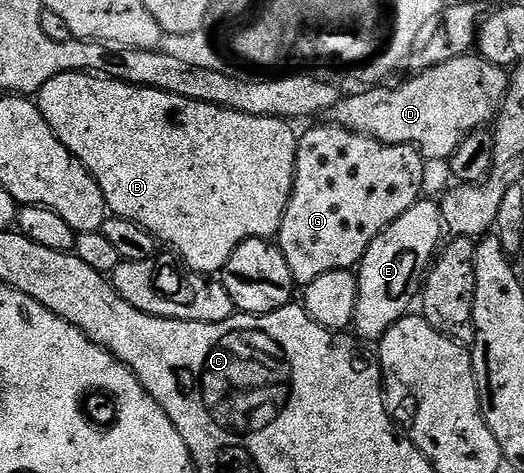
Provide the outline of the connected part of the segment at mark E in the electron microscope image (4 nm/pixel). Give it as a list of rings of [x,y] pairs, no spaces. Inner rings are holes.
[[[420,200],[413,203],[400,218],[393,220],[393,224],[386,226],[375,237],[373,244],[369,244],[363,261],[357,267],[358,290],[353,330],[360,339],[363,337],[371,344],[378,343],[388,328],[410,311],[407,309],[411,301],[420,297],[442,234],[445,234],[445,227],[439,202]]]

